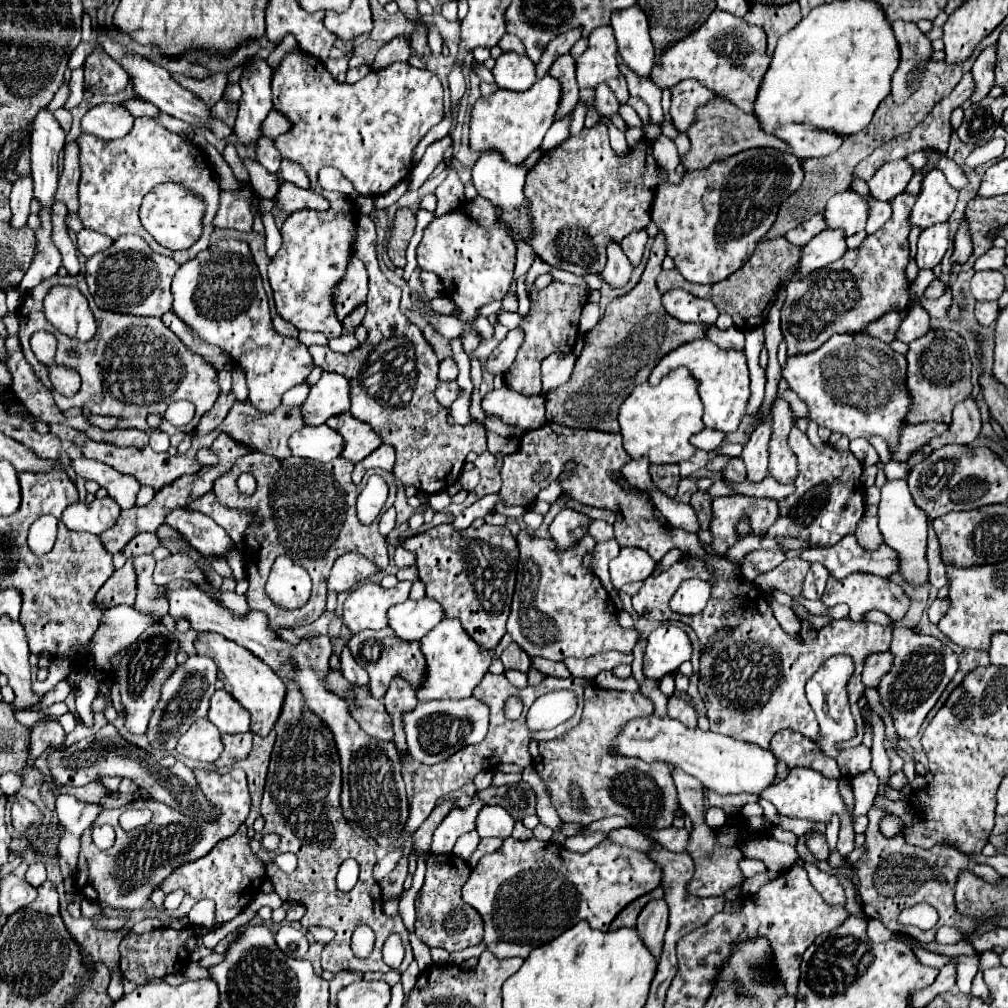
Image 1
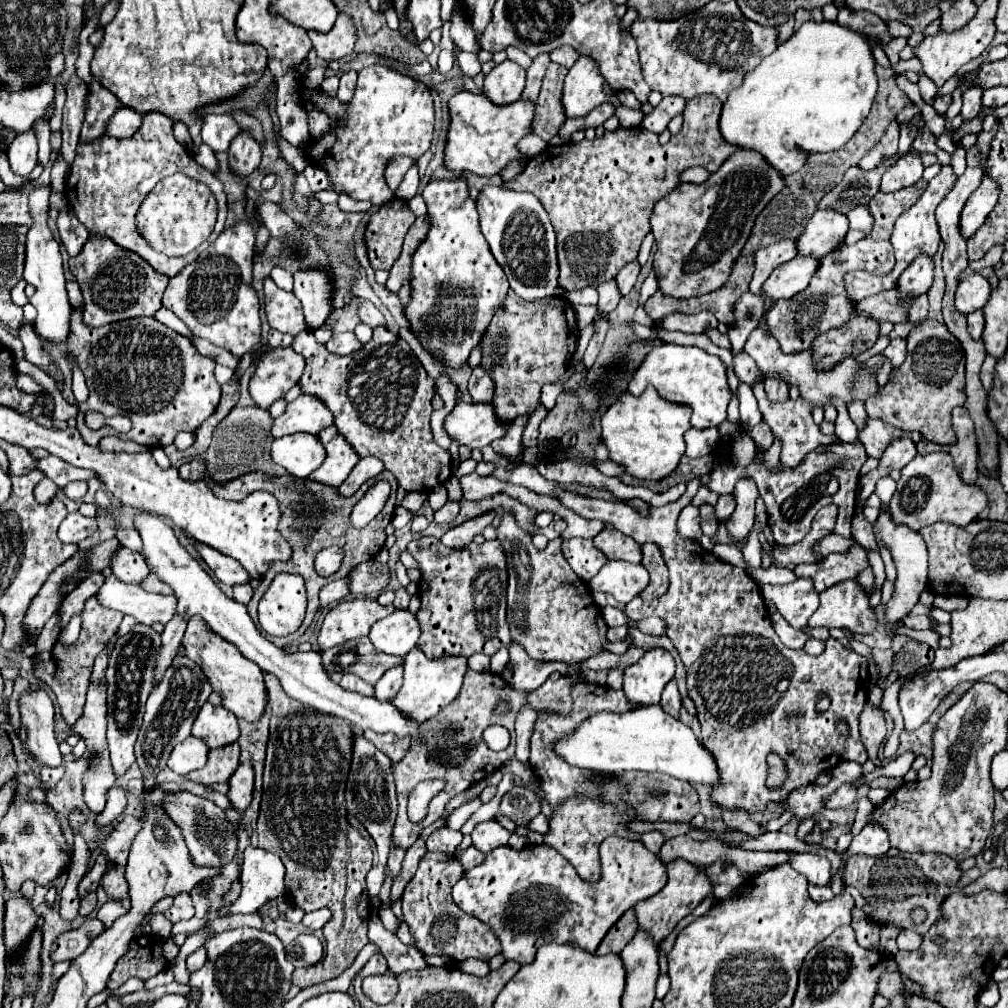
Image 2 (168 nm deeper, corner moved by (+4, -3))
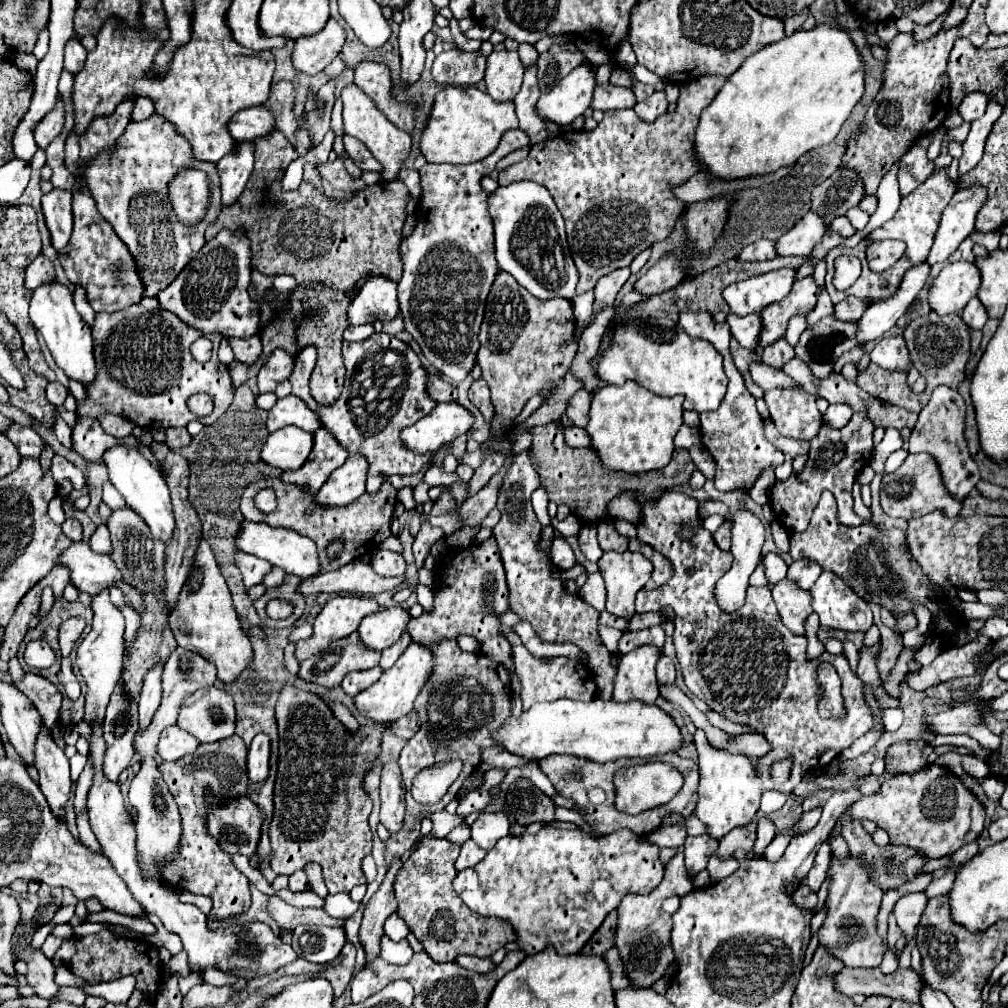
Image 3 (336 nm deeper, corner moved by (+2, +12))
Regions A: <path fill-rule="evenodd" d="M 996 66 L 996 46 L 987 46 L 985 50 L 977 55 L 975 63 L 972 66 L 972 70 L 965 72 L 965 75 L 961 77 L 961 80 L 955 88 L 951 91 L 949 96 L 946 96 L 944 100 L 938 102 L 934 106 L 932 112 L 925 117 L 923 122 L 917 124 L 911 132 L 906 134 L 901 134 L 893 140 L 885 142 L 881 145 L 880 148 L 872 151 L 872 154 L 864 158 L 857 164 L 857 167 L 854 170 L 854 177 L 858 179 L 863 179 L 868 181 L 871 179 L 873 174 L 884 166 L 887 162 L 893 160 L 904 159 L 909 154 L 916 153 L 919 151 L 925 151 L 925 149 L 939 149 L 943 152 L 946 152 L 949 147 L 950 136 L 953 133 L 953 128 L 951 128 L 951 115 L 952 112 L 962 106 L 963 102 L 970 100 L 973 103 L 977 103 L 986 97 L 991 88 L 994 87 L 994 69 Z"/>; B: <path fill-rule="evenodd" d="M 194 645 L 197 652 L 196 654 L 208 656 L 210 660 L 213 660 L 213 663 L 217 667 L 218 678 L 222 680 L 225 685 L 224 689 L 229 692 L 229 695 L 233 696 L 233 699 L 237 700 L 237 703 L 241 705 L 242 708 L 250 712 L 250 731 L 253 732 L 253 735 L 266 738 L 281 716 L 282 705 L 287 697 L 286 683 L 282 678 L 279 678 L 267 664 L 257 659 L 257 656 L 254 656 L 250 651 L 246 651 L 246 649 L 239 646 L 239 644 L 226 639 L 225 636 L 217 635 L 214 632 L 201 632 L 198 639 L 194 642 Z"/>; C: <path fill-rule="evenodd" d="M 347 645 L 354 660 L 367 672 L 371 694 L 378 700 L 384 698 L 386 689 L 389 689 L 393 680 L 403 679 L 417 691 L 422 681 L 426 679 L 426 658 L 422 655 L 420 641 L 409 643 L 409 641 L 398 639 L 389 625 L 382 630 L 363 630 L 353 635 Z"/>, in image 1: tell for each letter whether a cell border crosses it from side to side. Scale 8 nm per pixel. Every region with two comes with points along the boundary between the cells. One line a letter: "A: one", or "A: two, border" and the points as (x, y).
A: two, border (970, 71), (973, 79), (973, 91), (970, 99)
B: one
C: one

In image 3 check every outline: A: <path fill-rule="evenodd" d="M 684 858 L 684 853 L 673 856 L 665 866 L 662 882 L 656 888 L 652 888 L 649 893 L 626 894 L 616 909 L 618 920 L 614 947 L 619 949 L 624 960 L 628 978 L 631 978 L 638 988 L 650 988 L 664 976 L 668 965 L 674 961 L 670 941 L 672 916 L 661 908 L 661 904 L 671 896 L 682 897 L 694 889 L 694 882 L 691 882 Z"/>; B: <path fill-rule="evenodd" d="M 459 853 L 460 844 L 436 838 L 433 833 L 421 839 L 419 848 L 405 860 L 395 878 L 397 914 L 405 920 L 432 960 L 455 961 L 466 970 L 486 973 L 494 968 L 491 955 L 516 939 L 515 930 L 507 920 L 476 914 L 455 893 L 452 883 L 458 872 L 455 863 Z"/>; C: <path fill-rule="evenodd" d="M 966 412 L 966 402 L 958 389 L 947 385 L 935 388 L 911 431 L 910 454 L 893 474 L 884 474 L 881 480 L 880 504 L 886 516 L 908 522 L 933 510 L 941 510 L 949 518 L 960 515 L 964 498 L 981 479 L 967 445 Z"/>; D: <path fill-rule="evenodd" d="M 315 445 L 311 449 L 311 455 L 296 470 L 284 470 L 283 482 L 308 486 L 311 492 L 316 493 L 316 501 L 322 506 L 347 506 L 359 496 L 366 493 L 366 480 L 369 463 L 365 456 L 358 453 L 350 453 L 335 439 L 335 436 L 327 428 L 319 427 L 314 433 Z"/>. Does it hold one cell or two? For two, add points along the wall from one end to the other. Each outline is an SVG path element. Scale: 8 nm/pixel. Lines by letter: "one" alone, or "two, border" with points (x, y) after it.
A: one
B: two, border (489, 958), (461, 953), (455, 960)
C: two, border (910, 453), (929, 452), (937, 461), (945, 486), (957, 498), (963, 500)
D: two, border (350, 453), (344, 462), (328, 476), (316, 493)

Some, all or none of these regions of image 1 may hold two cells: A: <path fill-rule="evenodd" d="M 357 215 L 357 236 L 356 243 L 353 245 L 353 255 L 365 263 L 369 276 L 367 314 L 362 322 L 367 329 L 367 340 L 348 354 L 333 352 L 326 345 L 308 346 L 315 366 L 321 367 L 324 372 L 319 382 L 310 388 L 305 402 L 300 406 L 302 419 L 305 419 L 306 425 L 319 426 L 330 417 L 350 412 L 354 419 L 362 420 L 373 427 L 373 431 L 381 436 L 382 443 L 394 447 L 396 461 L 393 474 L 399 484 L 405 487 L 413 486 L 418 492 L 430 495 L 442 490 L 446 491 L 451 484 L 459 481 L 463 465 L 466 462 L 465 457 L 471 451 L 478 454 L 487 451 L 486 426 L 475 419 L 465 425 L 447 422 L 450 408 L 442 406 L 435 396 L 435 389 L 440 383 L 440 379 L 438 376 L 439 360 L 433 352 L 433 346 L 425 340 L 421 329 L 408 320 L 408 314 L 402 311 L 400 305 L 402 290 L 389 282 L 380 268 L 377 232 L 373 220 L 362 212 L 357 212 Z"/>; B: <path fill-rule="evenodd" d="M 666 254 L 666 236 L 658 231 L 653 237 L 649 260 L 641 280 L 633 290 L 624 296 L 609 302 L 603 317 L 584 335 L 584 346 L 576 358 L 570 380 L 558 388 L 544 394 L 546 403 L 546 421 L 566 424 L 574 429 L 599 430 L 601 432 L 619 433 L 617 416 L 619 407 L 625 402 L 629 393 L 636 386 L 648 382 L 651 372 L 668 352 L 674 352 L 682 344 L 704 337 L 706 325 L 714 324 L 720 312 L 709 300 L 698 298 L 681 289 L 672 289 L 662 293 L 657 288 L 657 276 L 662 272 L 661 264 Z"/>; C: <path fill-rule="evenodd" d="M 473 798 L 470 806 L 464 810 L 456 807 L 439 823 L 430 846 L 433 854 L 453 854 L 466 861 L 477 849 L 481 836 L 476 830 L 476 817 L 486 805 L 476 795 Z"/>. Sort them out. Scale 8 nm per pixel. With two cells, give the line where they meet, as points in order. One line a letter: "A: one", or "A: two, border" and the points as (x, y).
A: two, border (324, 371), (337, 371), (348, 380), (350, 411)
B: two, border (662, 293), (660, 297), (662, 306), (670, 315), (681, 321), (706, 324)
C: two, border (475, 829), (473, 828), (463, 833), (454, 843), (451, 853)

